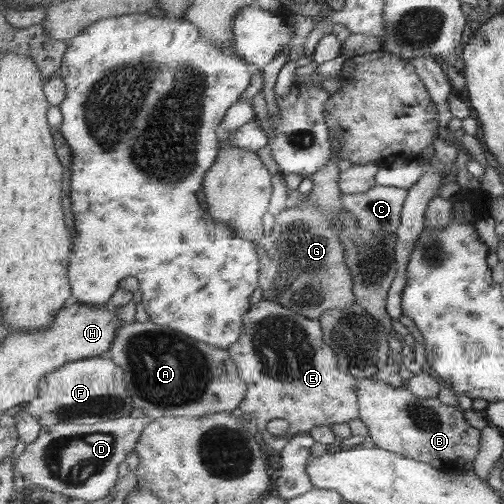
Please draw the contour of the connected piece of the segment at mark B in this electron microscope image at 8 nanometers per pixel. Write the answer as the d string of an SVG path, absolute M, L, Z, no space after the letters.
M377 376L358 379L358 399L360 419L369 429L372 445L422 461L443 472L475 470L482 430L471 426L457 407L447 406L439 398L421 398L409 387L394 387Z

